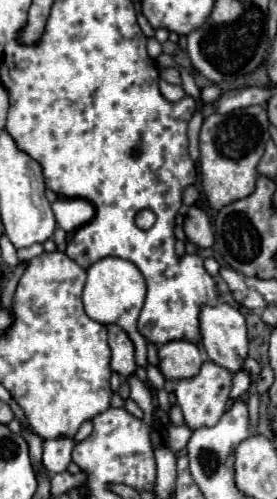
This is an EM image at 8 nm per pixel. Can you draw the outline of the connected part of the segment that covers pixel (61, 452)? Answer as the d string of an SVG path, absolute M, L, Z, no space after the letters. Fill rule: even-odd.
M59 438L59 440L45 440L45 450L43 450L43 464L51 474L65 472L69 462L71 462L71 450L73 450L73 440L69 438Z

